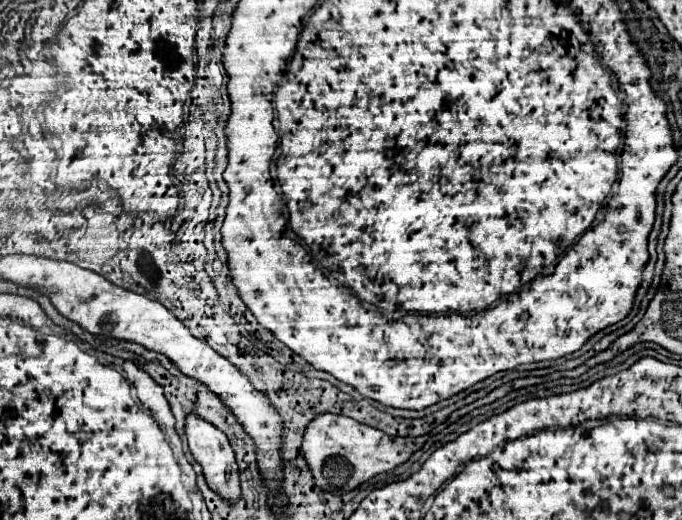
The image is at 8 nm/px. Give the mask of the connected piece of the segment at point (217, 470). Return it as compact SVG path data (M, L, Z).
M188 415L186 417L186 437L188 437L190 453L200 463L208 487L212 491L216 491L218 495L222 495L222 499L226 499L228 503L236 503L238 495L240 495L240 477L238 477L238 465L234 459L234 451L228 443L226 435L220 429L216 429L214 425L210 425L208 421L204 421L196 415Z

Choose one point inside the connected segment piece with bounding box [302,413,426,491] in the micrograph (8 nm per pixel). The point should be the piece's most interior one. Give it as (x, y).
(369, 451)

